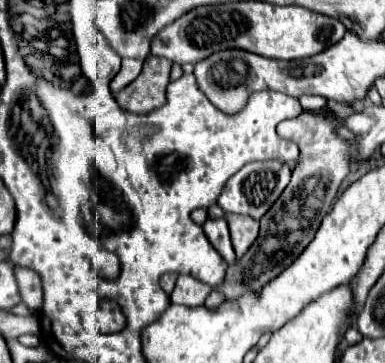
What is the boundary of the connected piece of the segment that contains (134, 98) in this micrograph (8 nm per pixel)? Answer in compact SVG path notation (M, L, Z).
M148 55L142 73L114 95L118 105L136 115L146 115L158 109L158 105L164 105L166 87L170 83L170 67L172 61Z

